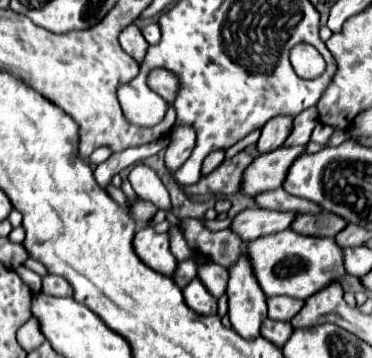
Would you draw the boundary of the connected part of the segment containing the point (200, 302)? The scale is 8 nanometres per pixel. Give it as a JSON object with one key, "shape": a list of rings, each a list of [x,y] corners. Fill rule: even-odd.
{"shape":[[[196,280],[196,282],[190,282],[184,290],[184,300],[186,304],[196,310],[198,314],[216,314],[218,312],[218,300],[206,290],[206,286]]]}

